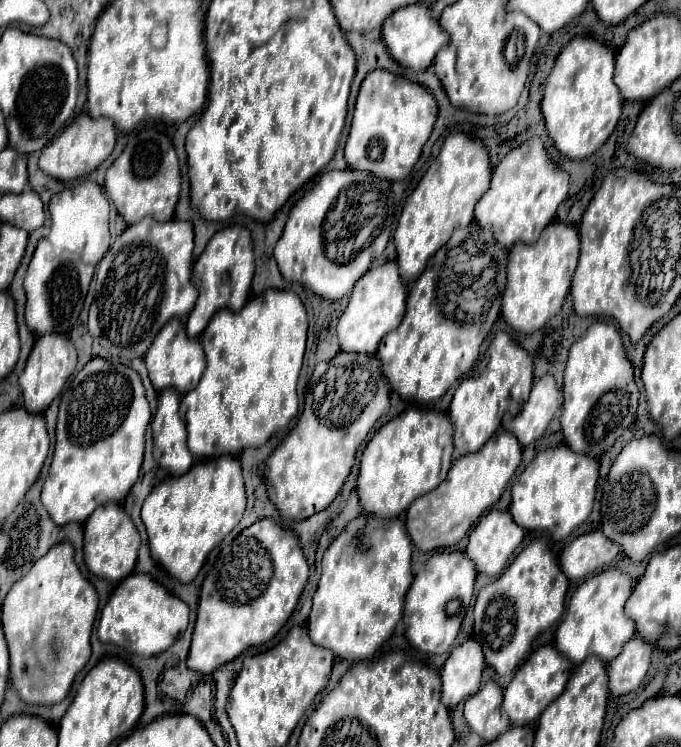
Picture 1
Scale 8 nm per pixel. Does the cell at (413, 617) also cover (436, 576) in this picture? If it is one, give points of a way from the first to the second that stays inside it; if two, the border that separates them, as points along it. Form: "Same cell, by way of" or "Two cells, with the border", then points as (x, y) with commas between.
Same cell, by way of (421, 625)

